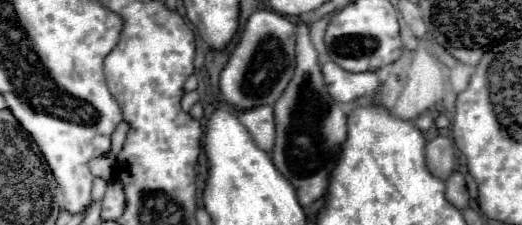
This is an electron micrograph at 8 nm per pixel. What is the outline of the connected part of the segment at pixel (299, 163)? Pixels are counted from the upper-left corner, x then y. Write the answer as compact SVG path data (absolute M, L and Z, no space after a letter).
M297 18L297 66L283 96L275 102L277 140L273 148L275 168L295 186L299 204L311 206L329 186L329 176L339 162L341 146L347 140L347 114L323 84L321 60L309 38L309 28L303 18Z

